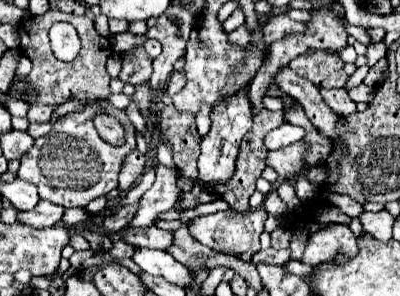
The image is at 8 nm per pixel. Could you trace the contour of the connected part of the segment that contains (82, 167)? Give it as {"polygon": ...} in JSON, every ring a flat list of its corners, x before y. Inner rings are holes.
{"polygon":[[93,105,83,107,81,111,69,113,63,119,53,123,53,129,35,141,31,151,23,155,21,167,17,171,17,177,23,181,29,181,33,185,39,185,41,199,47,199,51,203,63,205,63,207,87,207,93,199,107,195,117,187,117,175,123,157,135,149,135,127,125,115,125,111,107,105,103,109,97,109],[103,111,107,115,113,115,117,121,121,121,125,129,125,143,111,145,103,141,95,129,93,117]]}

